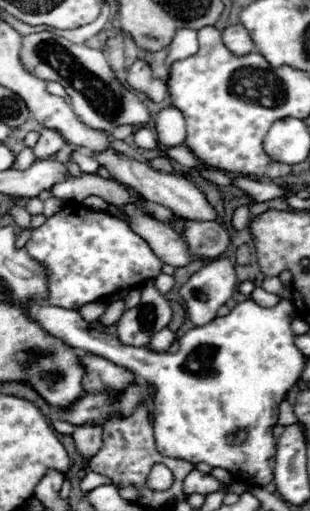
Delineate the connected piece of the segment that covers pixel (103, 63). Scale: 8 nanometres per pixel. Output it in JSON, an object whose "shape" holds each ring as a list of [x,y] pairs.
{"shape":[[[52,32],[28,34],[22,42],[22,64],[42,80],[60,82],[72,100],[74,112],[92,128],[112,132],[112,126],[144,126],[150,120],[150,110],[114,76],[106,56],[96,48],[72,44],[62,36],[52,36]]]}

